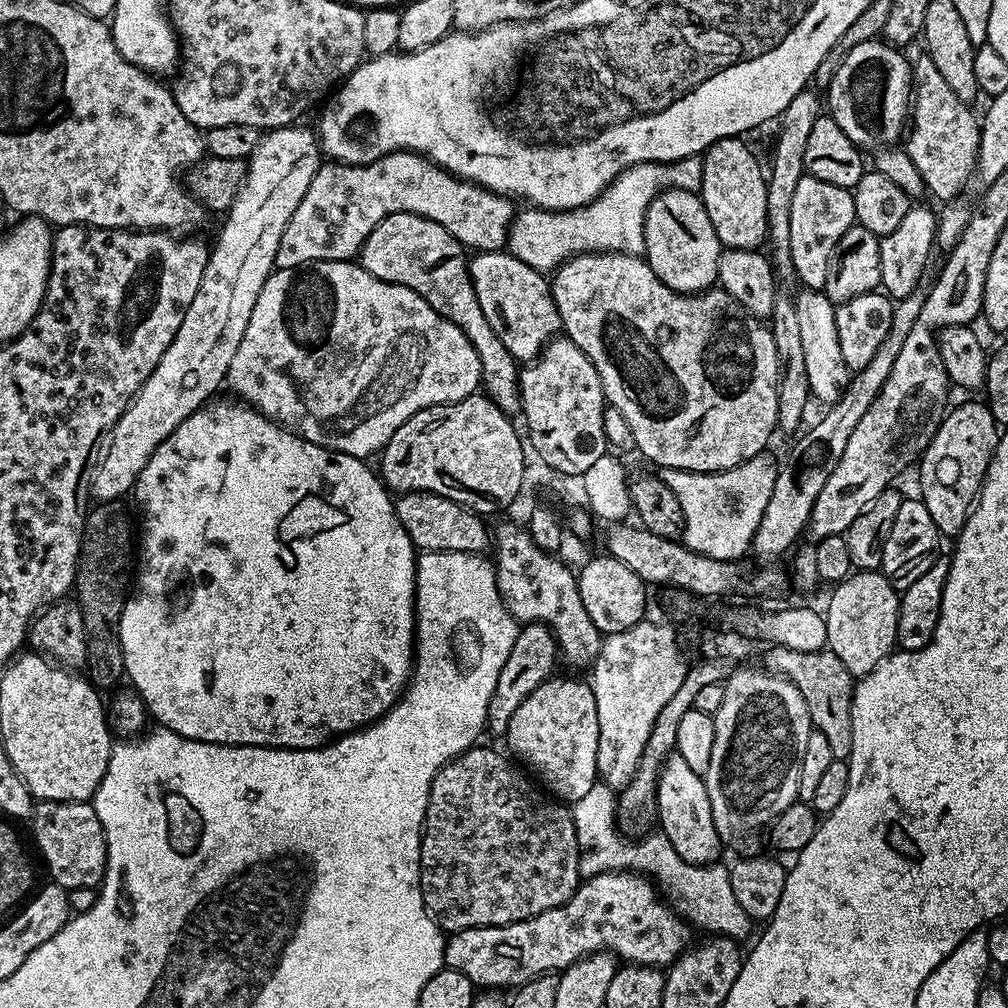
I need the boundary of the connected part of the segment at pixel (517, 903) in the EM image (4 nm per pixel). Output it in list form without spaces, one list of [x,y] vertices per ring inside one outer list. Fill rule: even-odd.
[[[473,746],[469,748],[461,756],[456,756],[450,763],[438,770],[438,774],[433,778],[430,786],[430,798],[428,799],[426,818],[424,819],[424,832],[420,835],[422,902],[426,906],[428,913],[431,914],[437,928],[448,934],[461,932],[467,928],[497,928],[500,924],[513,924],[519,920],[529,920],[532,916],[537,916],[546,910],[565,904],[576,893],[576,889],[582,883],[580,847],[578,846],[578,834],[574,830],[571,811],[563,803],[557,802],[551,795],[541,791],[535,783],[532,785],[511,764],[513,761],[507,755],[504,757],[502,753],[495,752],[492,748],[480,747]]]

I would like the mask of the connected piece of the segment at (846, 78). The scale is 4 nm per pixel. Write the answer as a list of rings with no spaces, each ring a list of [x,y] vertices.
[[[880,38],[862,41],[854,46],[854,50],[844,55],[834,78],[826,86],[827,111],[834,118],[834,122],[838,122],[842,130],[846,130],[846,138],[850,138],[850,142],[854,142],[861,150],[879,150],[895,145],[905,131],[912,107],[912,64],[900,52],[903,51],[899,47]]]

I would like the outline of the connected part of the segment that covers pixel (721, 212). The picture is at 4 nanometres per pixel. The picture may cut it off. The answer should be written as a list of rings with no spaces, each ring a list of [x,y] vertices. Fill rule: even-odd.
[[[729,138],[716,140],[703,153],[702,182],[698,195],[704,201],[706,214],[710,214],[710,222],[714,226],[714,234],[718,234],[724,248],[738,250],[756,250],[768,240],[767,188],[766,172],[760,169],[760,160],[743,144],[743,139]]]

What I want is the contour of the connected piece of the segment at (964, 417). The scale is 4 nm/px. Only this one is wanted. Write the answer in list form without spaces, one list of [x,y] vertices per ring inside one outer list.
[[[968,398],[965,404],[952,408],[944,416],[944,421],[936,428],[932,441],[924,448],[924,457],[920,460],[920,492],[918,499],[930,510],[930,518],[934,518],[934,526],[938,526],[941,537],[955,538],[960,529],[968,521],[968,513],[972,511],[980,488],[984,485],[984,475],[992,461],[994,450],[998,446],[1002,432],[996,423],[994,414],[990,414],[987,403],[980,404],[976,398]]]

